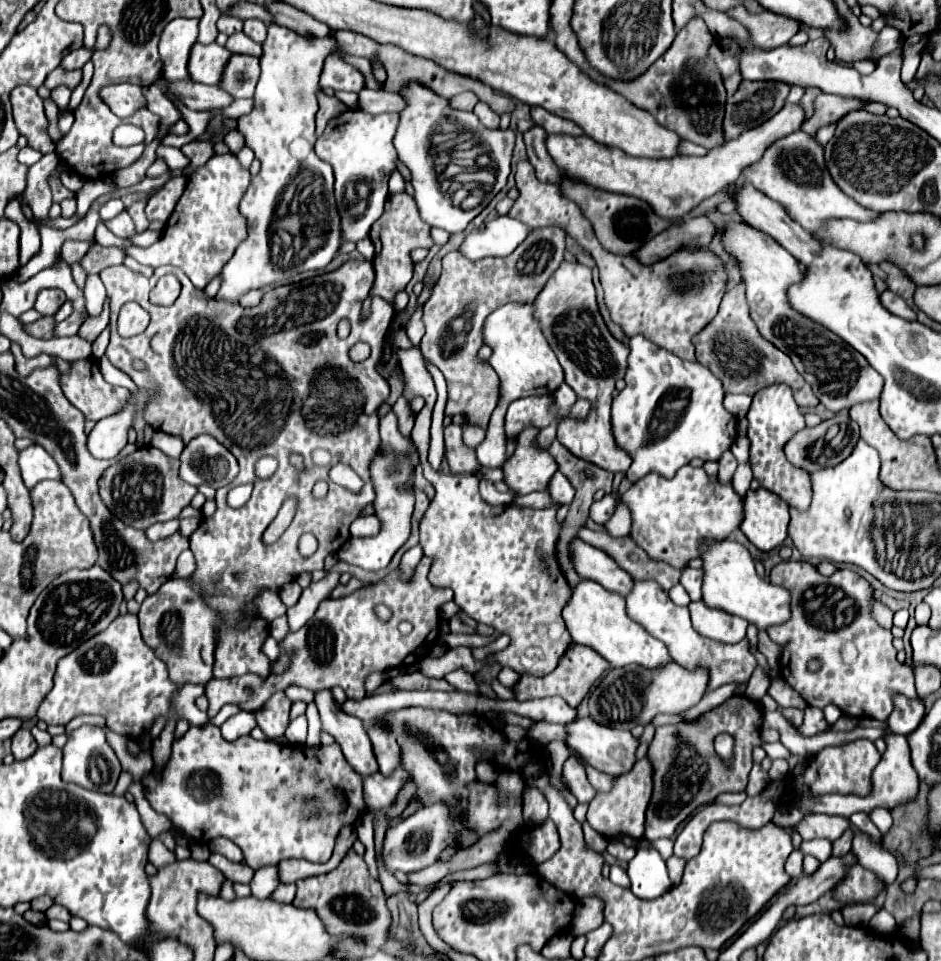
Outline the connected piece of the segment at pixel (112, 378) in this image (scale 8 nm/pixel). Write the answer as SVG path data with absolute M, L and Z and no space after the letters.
M106 356L99 359L99 368L101 369L101 373L103 373L104 379L108 383L115 386L120 385L125 387L132 395L133 393L137 393L137 386L132 379L127 374L113 366Z

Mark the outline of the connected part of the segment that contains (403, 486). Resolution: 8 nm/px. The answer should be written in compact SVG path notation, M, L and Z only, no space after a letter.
M389 411L387 415L381 417L379 423L379 435L381 435L381 445L379 453L375 453L371 461L371 483L375 487L375 515L381 521L381 531L373 537L363 537L355 539L351 537L343 549L339 549L339 559L343 563L367 569L367 571L377 571L389 565L389 555L395 555L395 551L407 541L409 537L409 523L411 523L411 513L415 505L415 485L413 485L413 471L421 463L419 461L419 451L417 445L411 437L405 437L399 431L397 415Z

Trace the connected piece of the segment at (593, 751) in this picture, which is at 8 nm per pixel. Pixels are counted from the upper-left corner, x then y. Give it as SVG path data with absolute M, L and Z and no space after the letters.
M591 717L577 719L567 725L567 745L579 751L583 759L587 759L597 771L607 773L611 777L619 777L623 773L631 771L631 765L635 765L635 751L639 747L639 739L631 735L631 731L619 731L611 727L603 727L595 723Z

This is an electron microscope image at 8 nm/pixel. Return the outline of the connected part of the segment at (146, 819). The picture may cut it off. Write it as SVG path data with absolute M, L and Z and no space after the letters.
M135 781L135 783L129 787L129 793L133 795L135 807L137 807L139 815L141 815L141 821L143 821L143 825L145 825L145 829L147 829L147 833L149 833L151 837L157 837L157 835L163 833L163 831L171 831L171 833L177 837L177 831L175 831L175 827L171 825L171 821L169 821L167 817L163 817L161 813L155 813L155 809L151 809L151 805L149 805L145 793L143 793L143 785L141 785L139 781Z

